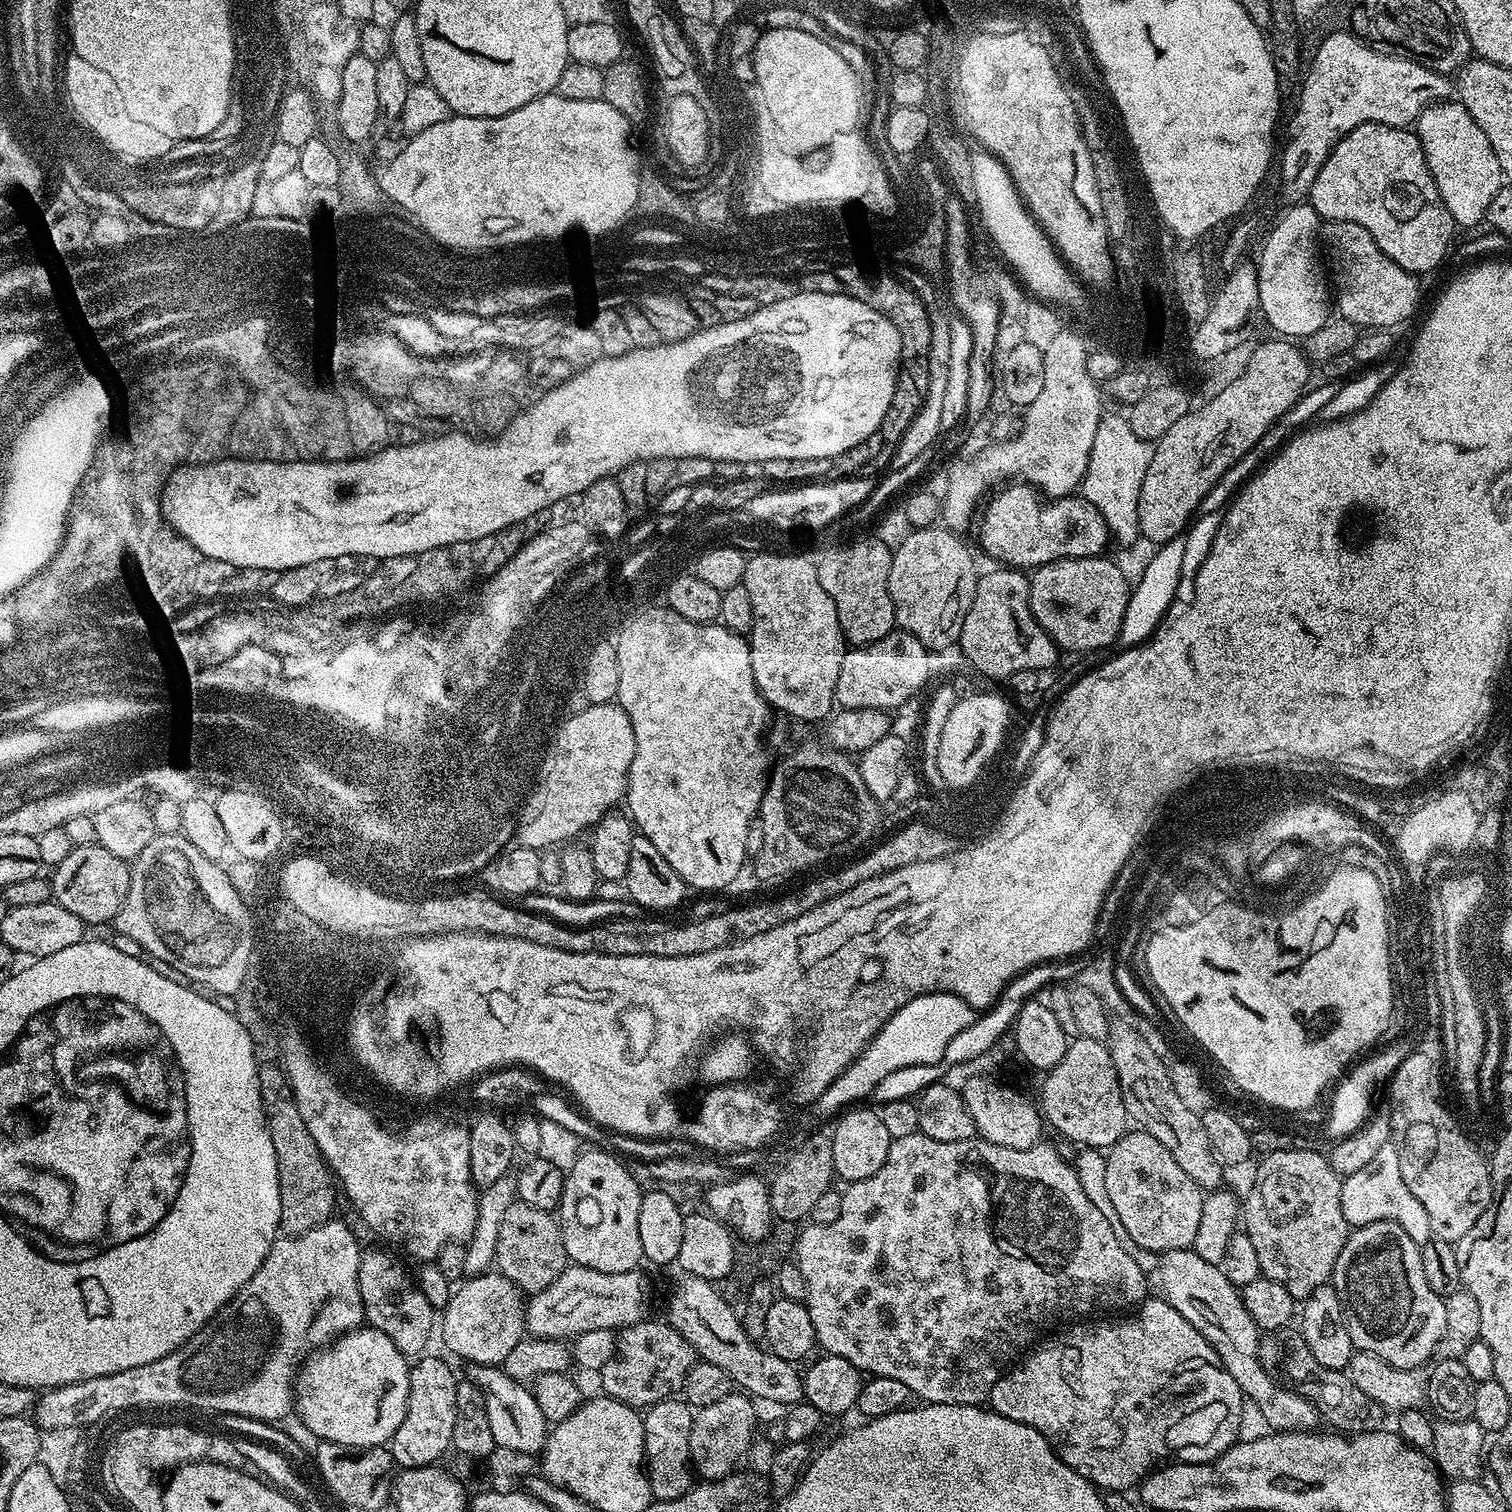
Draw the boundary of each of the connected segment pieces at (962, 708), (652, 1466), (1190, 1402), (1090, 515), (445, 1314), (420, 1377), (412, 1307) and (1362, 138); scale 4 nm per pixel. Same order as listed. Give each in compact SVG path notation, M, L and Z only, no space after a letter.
M976 692L973 696L961 695L942 731L938 750L938 767L952 784L966 784L980 771L981 764L995 750L1005 747L1004 735L1008 732L1008 704L992 692Z
M680 1398L651 1404L643 1413L644 1459L650 1490L656 1500L673 1500L692 1489L694 1469L690 1454L690 1434L693 1415L693 1409Z
M1163 1298L1152 1299L1145 1299L1139 1305L1138 1311L1132 1314L1137 1314L1137 1316L1132 1316L1129 1320L1120 1320L1116 1325L1076 1322L1065 1327L1063 1329L1065 1332L1061 1336L1056 1336L1053 1340L1045 1339L1043 1341L1045 1344L1037 1352L1029 1351L1015 1367L1005 1371L992 1388L991 1411L1002 1414L1002 1418L1010 1418L1010 1422L1022 1422L1026 1426L1038 1430L1038 1434L1048 1438L1048 1441L1052 1443L1052 1449L1062 1458L1062 1462L1066 1462L1066 1466L1070 1466L1070 1470L1082 1474L1082 1478L1086 1478L1105 1493L1127 1493L1131 1490L1130 1488L1135 1489L1149 1472L1165 1462L1207 1464L1209 1460L1216 1459L1227 1448L1231 1448L1233 1444L1237 1443L1238 1437L1241 1435L1241 1433L1239 1434L1240 1423L1244 1420L1246 1401L1238 1382L1234 1382L1234 1378L1230 1378L1230 1374L1222 1366L1214 1346L1210 1346L1210 1342L1206 1342L1206 1338L1202 1338L1202 1334L1198 1334L1198 1330L1194 1330L1194 1326L1190 1326L1190 1322L1186 1322L1186 1318L1182 1318L1182 1314L1178 1314L1178 1310L1174 1310L1174 1306L1170 1306L1168 1301Z
M1023 482L1005 483L987 497L978 516L980 544L986 555L996 559L997 565L1035 570L1055 560L1090 558L1107 553L1110 537L1106 522L1102 514L1098 514L1098 510L1084 500L1083 495L1052 498L1041 508L1040 500L1041 493Z
M495 1270L477 1273L458 1287L451 1293L440 1316L445 1346L467 1363L503 1365L506 1355L526 1332L526 1302L520 1289Z
M421 1355L411 1365L408 1374L406 1414L402 1418L402 1426L398 1426L390 1441L393 1461L401 1469L427 1468L435 1465L452 1448L456 1417L454 1394L458 1376L452 1373L452 1368L446 1361L428 1355Z
M368 1247L361 1253L359 1262L359 1293L362 1294L365 1321L386 1334L394 1346L409 1358L421 1355L432 1326L436 1324L436 1312L422 1294L415 1279L410 1278L403 1266L388 1253Z
M1363 124L1362 126L1358 126L1354 131L1350 134L1346 134L1333 146L1332 153L1326 158L1322 170L1318 170L1318 178L1314 178L1314 186L1310 193L1310 207L1324 220L1358 222L1358 226L1362 226L1371 234L1374 238L1374 242L1378 246L1378 250L1382 250L1382 254L1386 254L1386 258L1398 262L1398 266L1402 266L1402 270L1413 274L1434 271L1435 268L1447 258L1448 247L1452 244L1452 235L1458 232L1458 226L1452 220L1450 210L1446 210L1446 202L1442 202L1442 194L1438 194L1438 186L1430 174L1428 163L1424 157L1424 151L1422 150L1420 140L1416 136L1415 131L1406 128L1391 128L1385 124Z

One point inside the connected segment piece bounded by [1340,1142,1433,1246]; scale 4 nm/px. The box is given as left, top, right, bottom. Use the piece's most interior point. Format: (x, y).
(1378, 1192)

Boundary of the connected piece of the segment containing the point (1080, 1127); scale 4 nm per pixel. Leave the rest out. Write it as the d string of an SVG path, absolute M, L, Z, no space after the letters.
M1080 1036L1068 1045L1066 1054L1058 1066L1054 1066L1043 1077L1044 1085L1038 1095L1038 1107L1046 1121L1047 1127L1061 1132L1068 1140L1081 1144L1084 1148L1104 1148L1111 1150L1130 1128L1130 1114L1122 1102L1122 1090L1118 1086L1118 1074L1114 1070L1112 1053L1103 1040Z

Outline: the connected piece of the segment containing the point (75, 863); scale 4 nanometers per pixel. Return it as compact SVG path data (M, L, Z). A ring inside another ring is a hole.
M78 844L62 862L55 864L51 872L51 899L55 904L70 910L88 926L115 921L130 886L130 868L125 860L110 854L110 850L101 844Z

